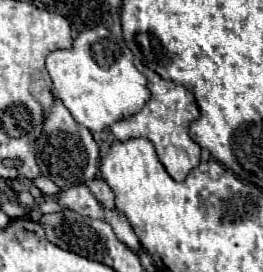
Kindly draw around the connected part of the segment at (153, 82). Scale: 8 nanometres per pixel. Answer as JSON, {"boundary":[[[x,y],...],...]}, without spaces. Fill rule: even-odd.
{"boundary":[[[137,62],[137,68],[149,80],[151,100],[143,106],[141,112],[115,122],[111,126],[111,132],[117,136],[117,140],[129,140],[129,138],[139,138],[139,136],[149,138],[157,150],[161,164],[169,172],[169,176],[177,182],[183,182],[185,176],[199,164],[199,154],[201,154],[201,148],[189,138],[189,124],[193,120],[197,120],[197,116],[199,116],[197,102],[185,86],[163,80],[159,74],[155,74],[153,70],[149,70],[141,62]]]}

